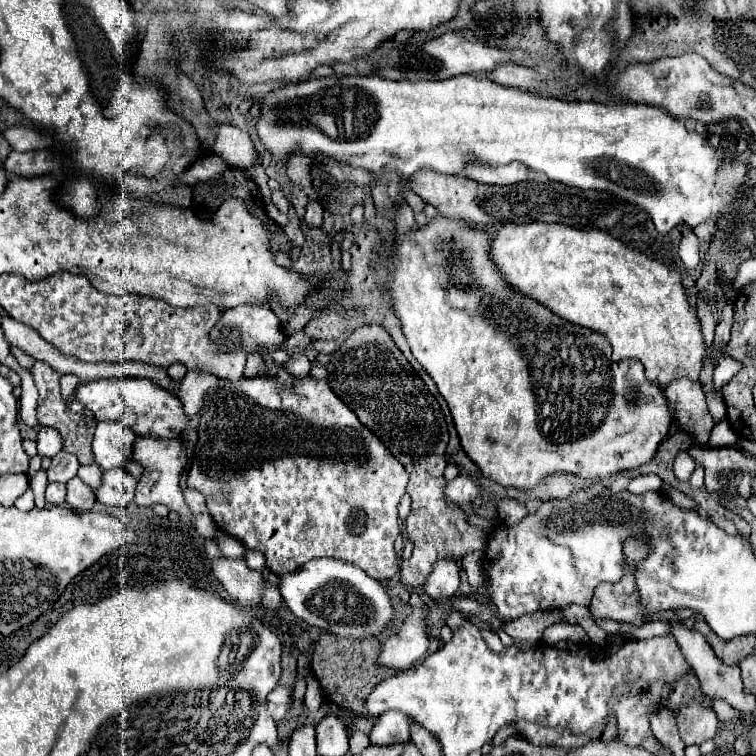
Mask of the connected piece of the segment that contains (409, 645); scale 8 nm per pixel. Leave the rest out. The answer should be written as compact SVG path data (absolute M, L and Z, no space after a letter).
M416 592L410 598L412 612L406 616L402 628L396 636L390 636L382 644L382 652L378 654L378 666L392 668L392 670L406 670L422 660L424 652L428 650L428 638L424 632L424 604Z

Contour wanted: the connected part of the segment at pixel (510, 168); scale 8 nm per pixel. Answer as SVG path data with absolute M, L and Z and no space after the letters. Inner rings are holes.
M466 162L466 176L474 178L482 184L494 186L508 186L528 178L528 168L520 162L512 162L508 166L486 166L480 162Z

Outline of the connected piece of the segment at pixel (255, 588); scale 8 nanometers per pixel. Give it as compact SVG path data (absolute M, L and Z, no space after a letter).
M216 558L212 560L212 574L236 602L252 608L260 604L260 592L266 580L262 572L250 570L244 558Z

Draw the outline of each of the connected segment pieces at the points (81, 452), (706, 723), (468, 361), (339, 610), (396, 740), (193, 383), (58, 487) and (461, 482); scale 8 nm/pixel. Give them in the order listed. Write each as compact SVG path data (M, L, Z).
M36 360L34 366L30 368L30 374L34 376L34 384L38 388L38 422L44 424L44 426L52 426L56 428L60 434L62 434L62 450L64 452L72 452L78 456L78 462L80 464L92 464L92 436L94 436L94 430L96 430L96 418L88 418L88 416L82 416L82 414L74 414L68 410L62 394L60 394L60 386L58 386L58 380L60 380L60 374L56 370L52 370L48 364Z
M690 700L678 710L678 732L684 746L712 740L720 728L722 724L714 708L702 704L702 700Z
M436 214L426 226L422 228L416 226L406 234L388 234L384 238L378 238L378 244L374 246L376 284L380 286L384 300L388 300L394 316L400 320L402 334L406 336L414 358L432 376L432 380L438 386L438 392L448 402L456 430L460 430L460 444L464 452L470 456L474 464L478 464L478 468L486 478L498 482L500 486L514 486L520 490L534 488L548 474L572 472L580 478L596 478L596 476L608 478L618 470L630 470L650 462L660 442L666 438L670 424L674 422L674 412L672 406L668 404L664 388L658 386L656 382L650 382L644 376L644 366L638 360L620 360L620 362L610 360L612 348L608 346L606 336L602 336L600 332L576 326L560 318L540 302L534 302L532 298L518 294L518 290L510 290L510 286L506 286L506 278L498 274L498 266L494 266L494 260L490 258L490 238L492 236L484 230L470 228L466 222L458 222L456 218L446 218L442 214Z
M334 558L310 560L300 570L280 576L280 594L294 616L340 636L376 636L394 616L390 598L380 582L370 578L364 570L358 570L358 566Z
M390 710L390 712L384 712L372 732L370 732L370 744L376 744L376 746L390 746L390 744L404 744L410 740L410 734L408 734L408 728L410 728L410 718L398 710Z
M190 370L178 384L176 396L182 402L182 408L186 408L186 416L194 416L202 408L204 394L210 386L214 386L218 380L216 376L202 372L202 370Z
M48 484L46 488L46 500L48 504L56 504L56 506L62 506L66 504L66 484Z
M460 474L446 484L446 498L454 504L472 504L478 498L478 486L470 476Z

